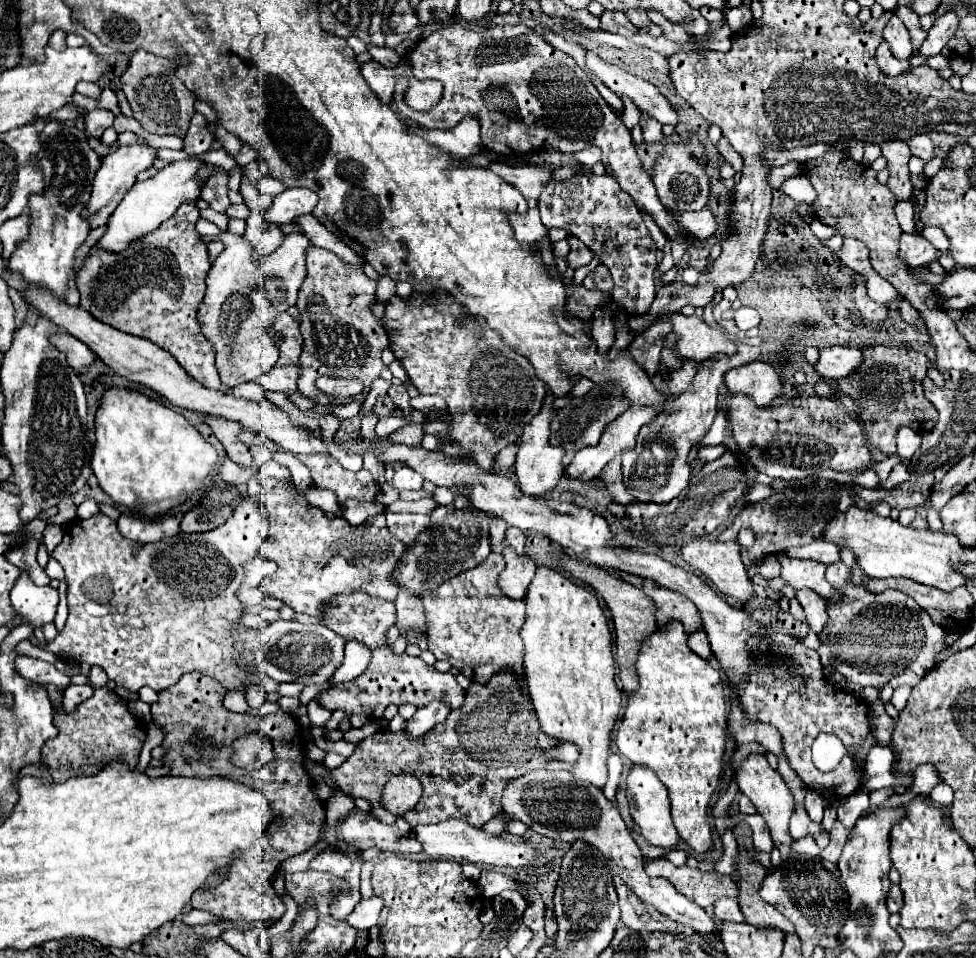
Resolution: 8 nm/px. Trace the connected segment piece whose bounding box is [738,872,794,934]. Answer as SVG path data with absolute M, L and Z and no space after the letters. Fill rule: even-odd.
M740 872L742 880L740 880L740 894L738 894L738 904L742 908L742 914L746 918L746 922L750 922L756 928L774 928L780 930L782 934L792 934L794 928L792 924L778 914L778 910L768 904L766 900L762 900L760 896L760 886L762 880L768 876L768 872Z

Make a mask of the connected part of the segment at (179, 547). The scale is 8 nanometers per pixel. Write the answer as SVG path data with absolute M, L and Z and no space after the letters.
M242 492L242 502L226 524L208 532L178 532L172 538L162 538L150 544L124 538L118 532L116 522L102 512L68 524L64 540L52 552L52 558L62 564L70 584L68 622L52 642L40 642L36 636L32 636L30 642L52 652L64 662L102 666L110 680L130 692L138 692L142 686L150 686L156 692L168 690L188 672L210 676L226 690L246 690L248 682L260 684L250 648L254 642L252 638L258 638L258 632L240 624L240 618L246 614L246 606L236 594L244 580L242 566L258 556L258 548L266 536L268 520L264 506L254 504L248 492Z

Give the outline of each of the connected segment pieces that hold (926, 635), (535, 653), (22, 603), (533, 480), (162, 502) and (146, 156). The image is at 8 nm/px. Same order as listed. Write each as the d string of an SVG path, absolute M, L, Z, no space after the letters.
M836 562L828 566L826 578L846 592L840 604L828 604L828 624L820 634L822 666L832 666L858 686L882 688L890 678L910 668L916 676L924 676L934 668L938 652L946 650L946 632L934 624L914 600L898 590L880 594L866 592L862 586L846 584L850 568Z
M538 566L526 592L526 622L520 630L524 640L524 668L528 678L528 692L536 708L540 728L548 736L562 742L574 742L580 748L580 760L572 766L572 774L598 788L604 788L608 770L606 760L610 756L610 732L620 712L620 690L614 684L614 658L612 658L612 636L608 620L594 588L576 584L562 576L550 566Z
M22 572L22 576L16 580L10 598L14 610L38 628L42 628L46 622L52 622L56 616L58 590L50 586L36 586L28 572Z
M546 396L546 404L542 408L542 412L538 416L534 416L534 420L530 424L526 424L522 440L520 440L520 448L516 452L516 462L514 462L514 474L518 480L518 488L532 498L548 498L552 494L552 490L556 488L560 476L562 476L562 456L564 450L558 446L550 446L548 444L548 436L550 436L550 420L552 420L552 402L554 396Z
M108 388L100 400L100 406L96 410L96 422L94 422L94 452L90 466L102 486L102 490L116 502L132 512L138 512L144 518L156 518L166 514L170 508L182 504L186 498L190 498L196 490L202 488L204 478L214 470L218 464L218 454L212 444L208 444L200 432L176 410L150 400L148 396L126 390L126 388Z
M148 144L122 146L122 148L116 148L114 152L110 152L102 158L102 168L96 172L96 178L94 178L94 184L92 184L92 196L86 204L86 212L88 212L86 220L88 220L90 228L98 228L98 226L106 224L108 216L114 212L114 208L118 206L118 202L122 200L126 190L132 188L136 174L150 168L154 158L156 158L156 150L150 148Z

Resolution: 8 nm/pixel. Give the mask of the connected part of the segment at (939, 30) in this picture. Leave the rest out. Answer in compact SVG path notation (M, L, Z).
M948 10L942 16L938 16L938 20L930 28L928 38L924 40L924 44L922 44L922 48L920 48L918 54L922 54L922 56L936 56L936 54L940 54L940 50L954 36L956 28L958 28L958 16L956 16L956 12Z

